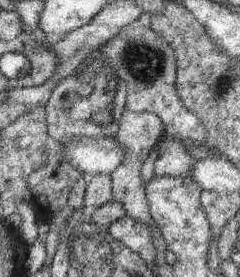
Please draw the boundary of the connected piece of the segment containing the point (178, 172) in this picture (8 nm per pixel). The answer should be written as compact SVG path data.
M166 138L155 161L154 176L190 177L194 159L182 142Z

